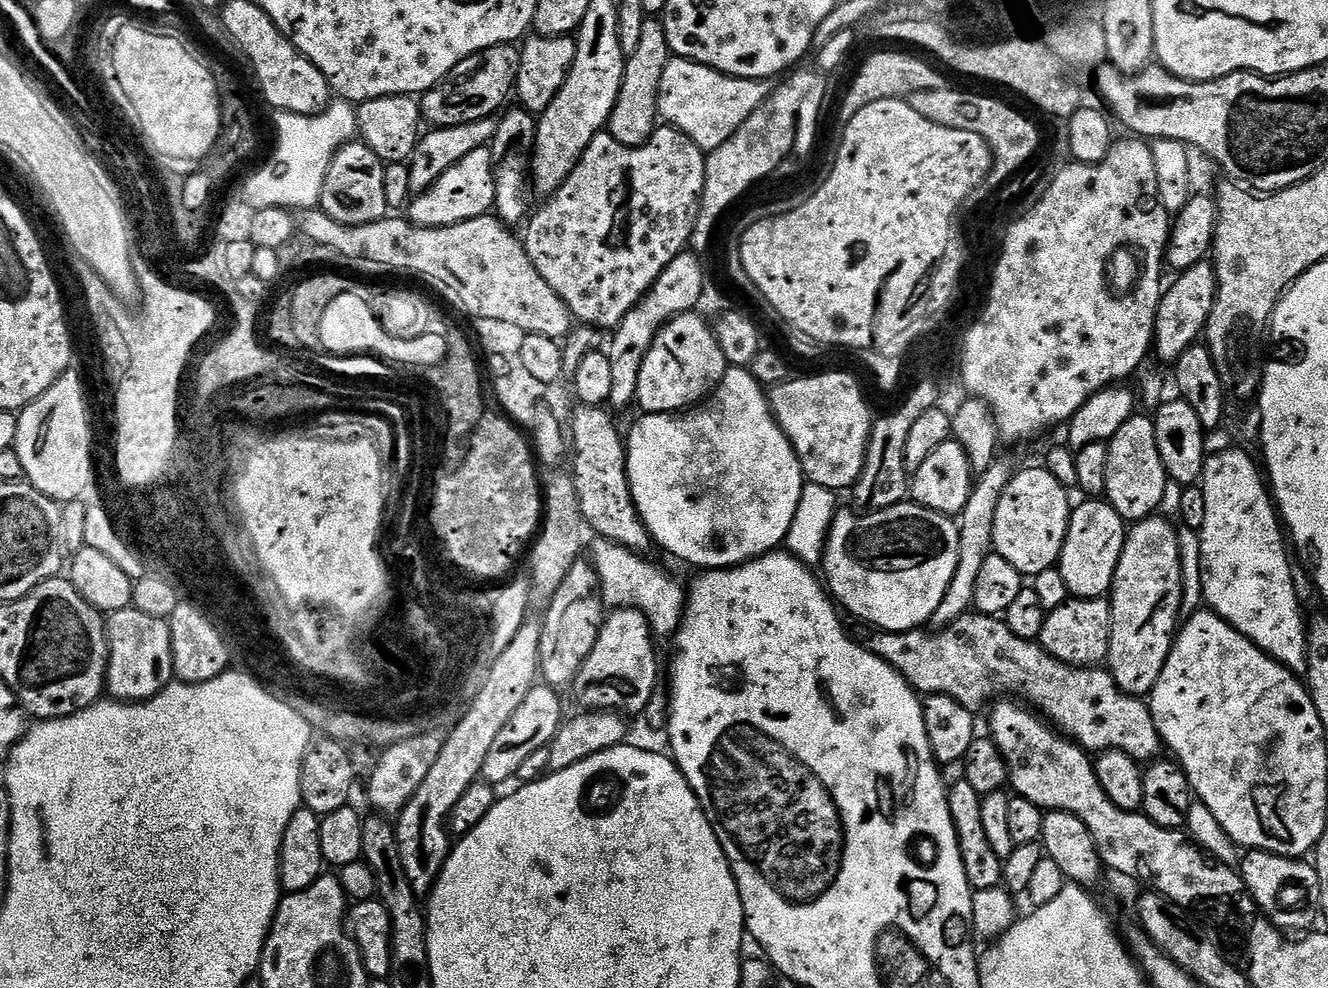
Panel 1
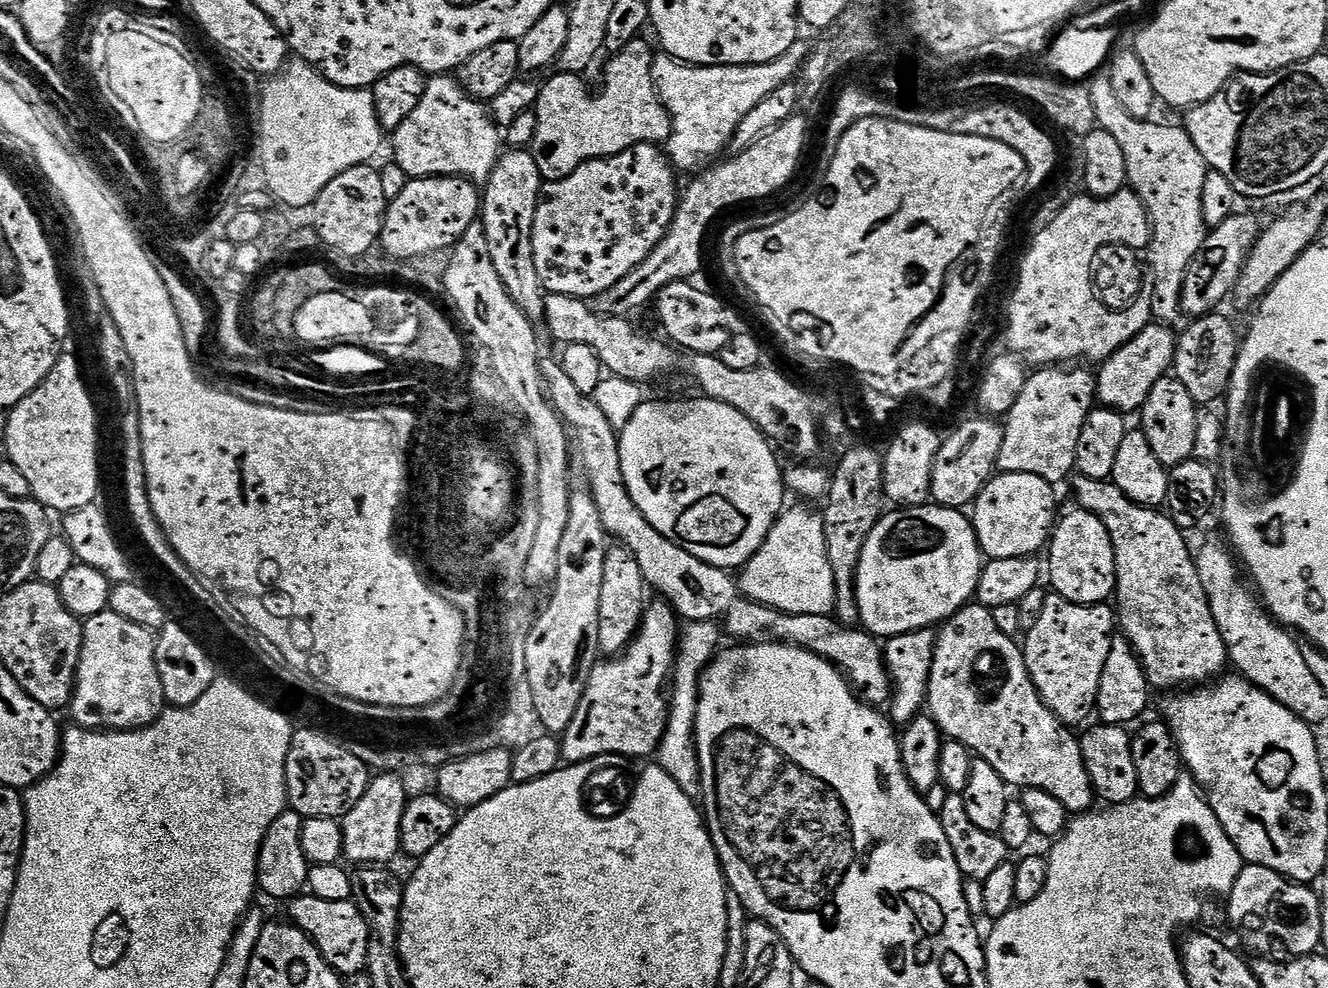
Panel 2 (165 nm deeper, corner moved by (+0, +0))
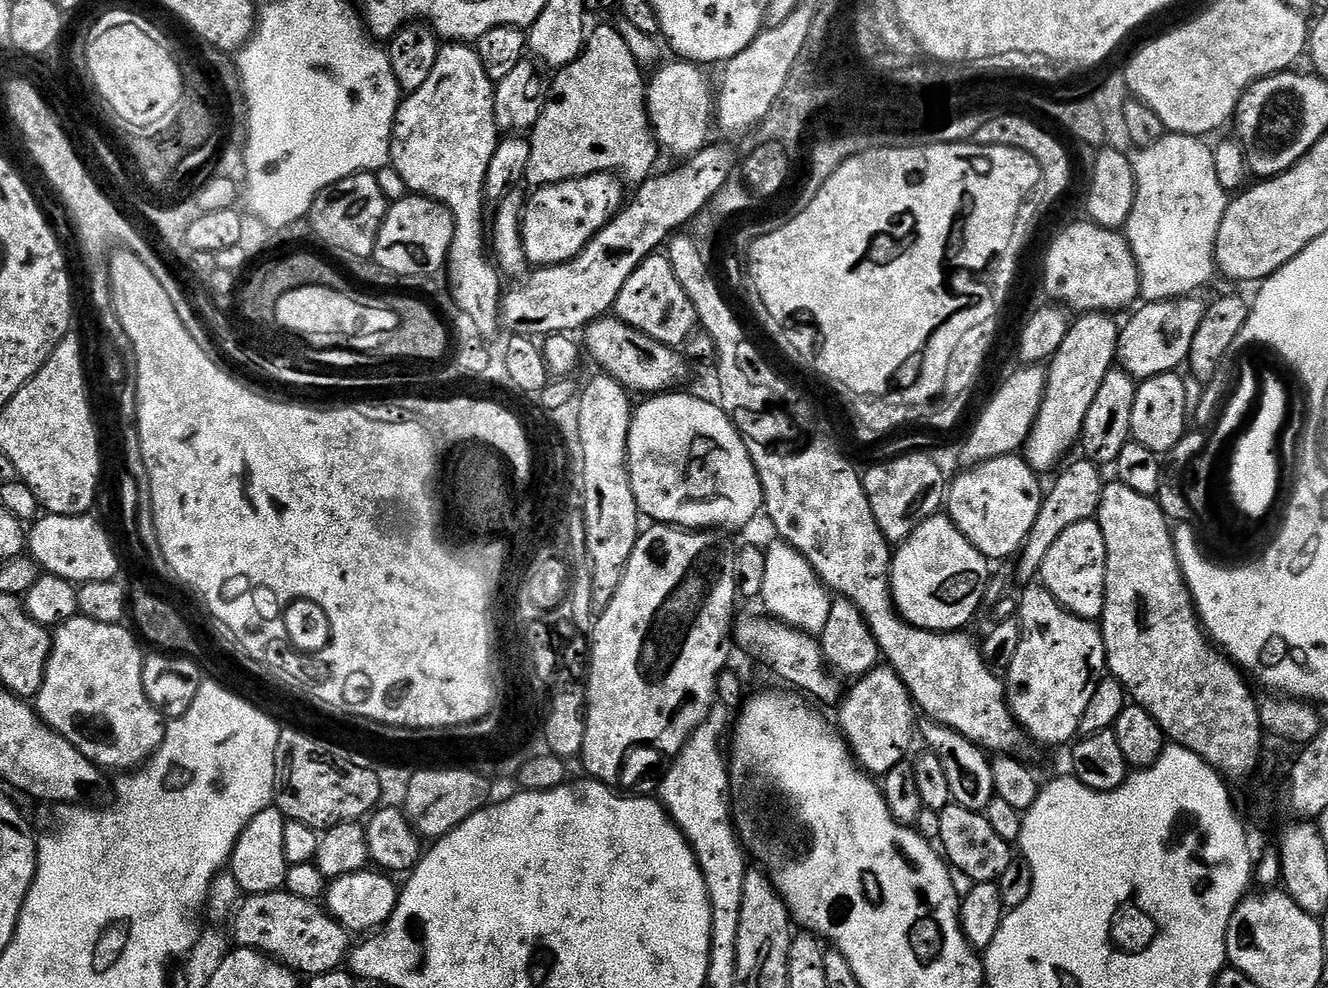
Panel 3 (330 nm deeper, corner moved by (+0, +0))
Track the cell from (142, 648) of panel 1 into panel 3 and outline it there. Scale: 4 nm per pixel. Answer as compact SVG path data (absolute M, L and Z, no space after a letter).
M79 614L74 618L70 618L65 624L61 624L59 628L52 632L52 652L48 655L48 665L44 671L44 681L40 687L40 692L34 697L36 713L40 715L40 719L43 720L49 728L65 736L66 739L69 740L87 760L91 760L97 768L101 770L113 768L116 774L124 774L129 770L136 770L141 766L147 765L148 761L156 755L157 750L160 749L164 741L166 721L164 717L160 715L160 711L152 705L150 698L146 698L146 690L142 686L142 670L144 669L144 657L146 652L145 649L140 649L139 643L141 644L141 641L134 635L133 629L124 624L94 622L90 618Z

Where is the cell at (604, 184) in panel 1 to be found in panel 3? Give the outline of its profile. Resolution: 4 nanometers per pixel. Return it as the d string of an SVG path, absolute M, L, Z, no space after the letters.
M599 172L537 188L527 197L520 222L521 238L529 265L549 268L570 262L616 217L626 203L621 177Z

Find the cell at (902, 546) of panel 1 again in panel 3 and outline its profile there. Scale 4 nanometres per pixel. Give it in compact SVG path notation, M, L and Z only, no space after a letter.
M937 514L935 516L928 516L922 523L910 533L905 540L899 541L898 547L892 553L892 570L890 573L890 579L892 582L892 603L895 604L897 612L899 612L901 618L912 624L915 628L924 628L928 632L955 632L957 630L967 629L968 623L972 620L972 615L980 608L980 603L985 603L986 593L988 591L988 585L990 583L990 575L988 576L988 567L990 567L990 561L987 556L983 556L971 542L966 539L963 534L958 530L958 526L954 526L954 522L948 519L947 515Z

